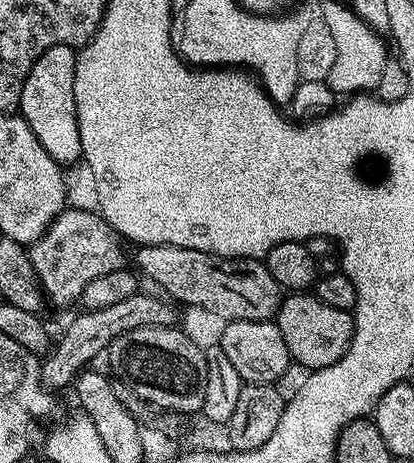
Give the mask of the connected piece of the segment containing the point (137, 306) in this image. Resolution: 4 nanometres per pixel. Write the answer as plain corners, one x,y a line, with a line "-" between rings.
137,292
130,295
126,300
107,306
104,309
81,311
82,314
78,315
67,326
58,344
57,342
55,343
55,354
47,353
41,359
40,376
42,377
43,386
51,392
59,392
58,390
64,389
65,386
67,389
74,379
93,363
91,361
96,359
101,353
103,355
109,349
112,340
124,332
130,332
139,326
175,325
179,321
177,319
177,305
161,295
155,295
153,297
150,294

